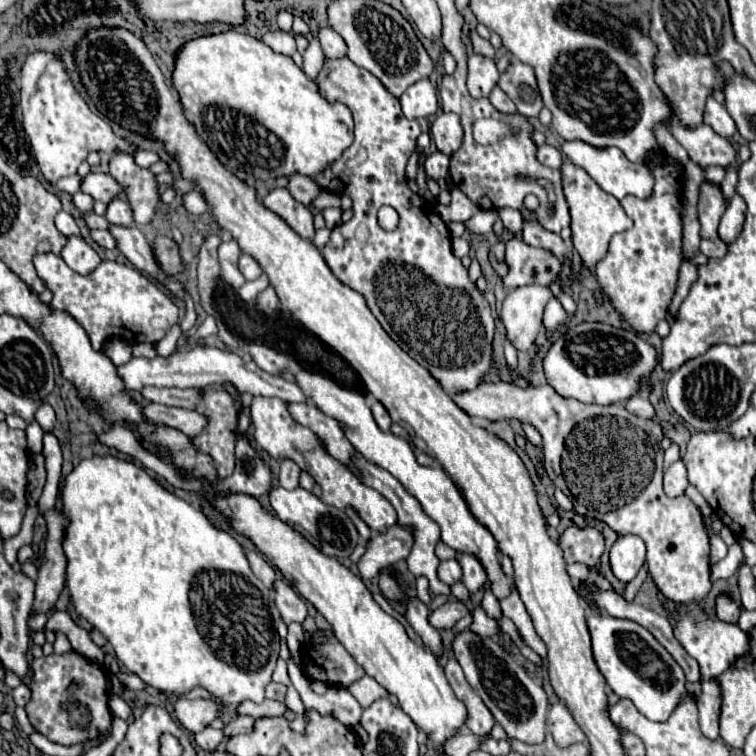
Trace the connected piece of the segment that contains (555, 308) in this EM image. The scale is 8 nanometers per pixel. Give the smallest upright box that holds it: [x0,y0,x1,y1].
[543,299,567,331]

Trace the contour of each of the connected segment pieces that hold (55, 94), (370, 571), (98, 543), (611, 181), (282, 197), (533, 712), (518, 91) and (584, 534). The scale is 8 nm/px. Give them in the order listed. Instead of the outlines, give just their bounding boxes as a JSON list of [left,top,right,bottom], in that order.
[[19,51,139,183],[357,525,413,579],[63,457,279,705],[561,141,653,199],[263,187,315,239],[453,629,549,745],[499,59,543,117],[557,527,605,567]]

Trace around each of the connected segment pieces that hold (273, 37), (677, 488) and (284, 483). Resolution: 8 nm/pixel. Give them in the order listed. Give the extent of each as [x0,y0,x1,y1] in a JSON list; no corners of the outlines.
[[265,29,295,55],[663,461,689,499],[279,461,299,489]]

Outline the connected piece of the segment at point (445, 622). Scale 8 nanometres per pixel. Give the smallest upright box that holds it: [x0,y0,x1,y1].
[429,599,469,631]

